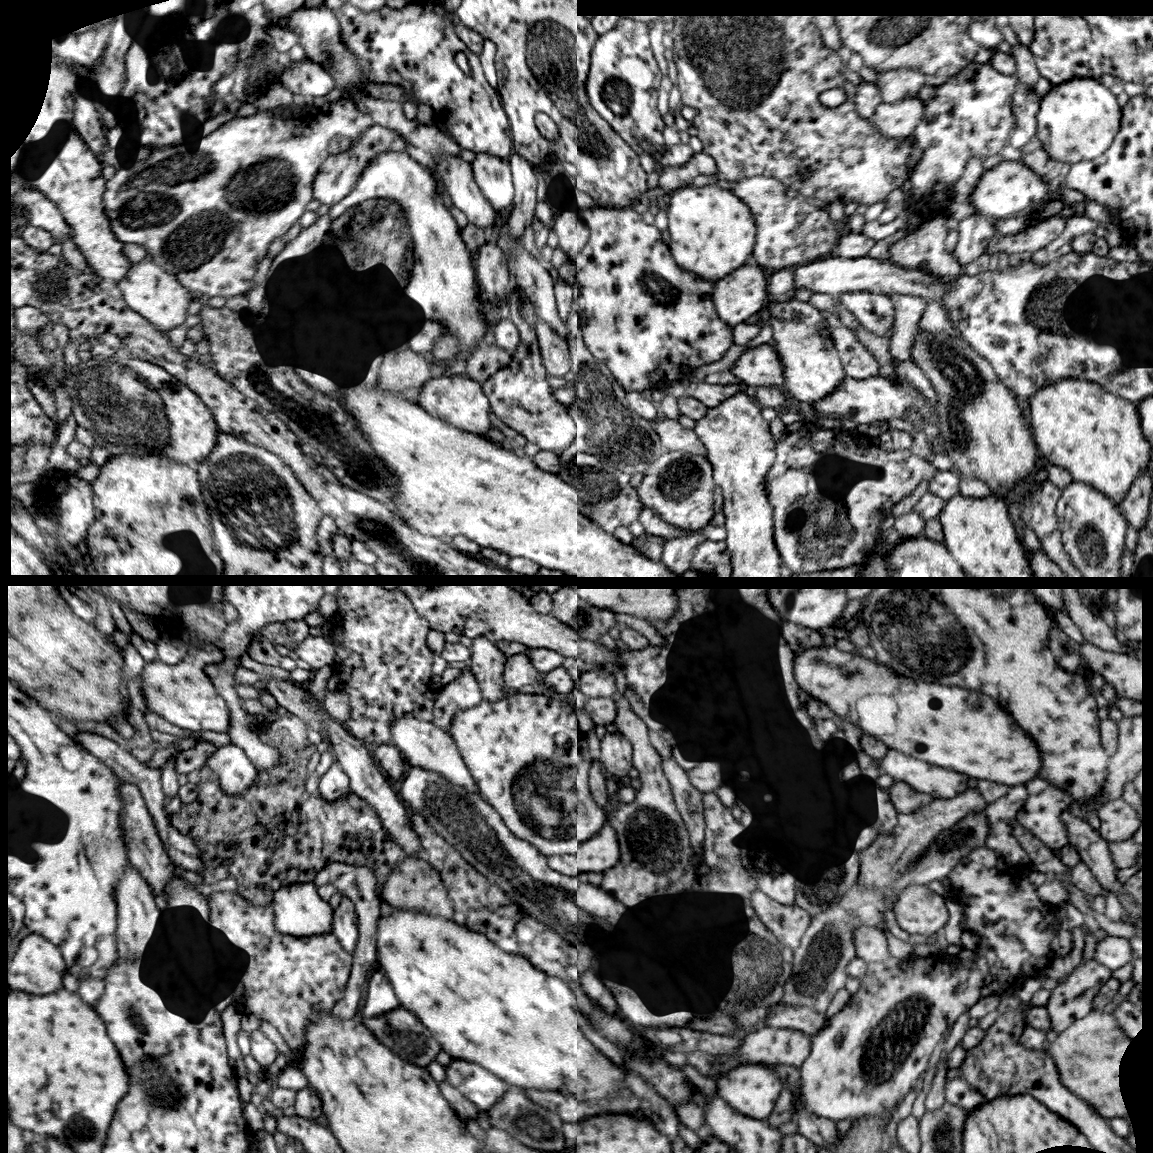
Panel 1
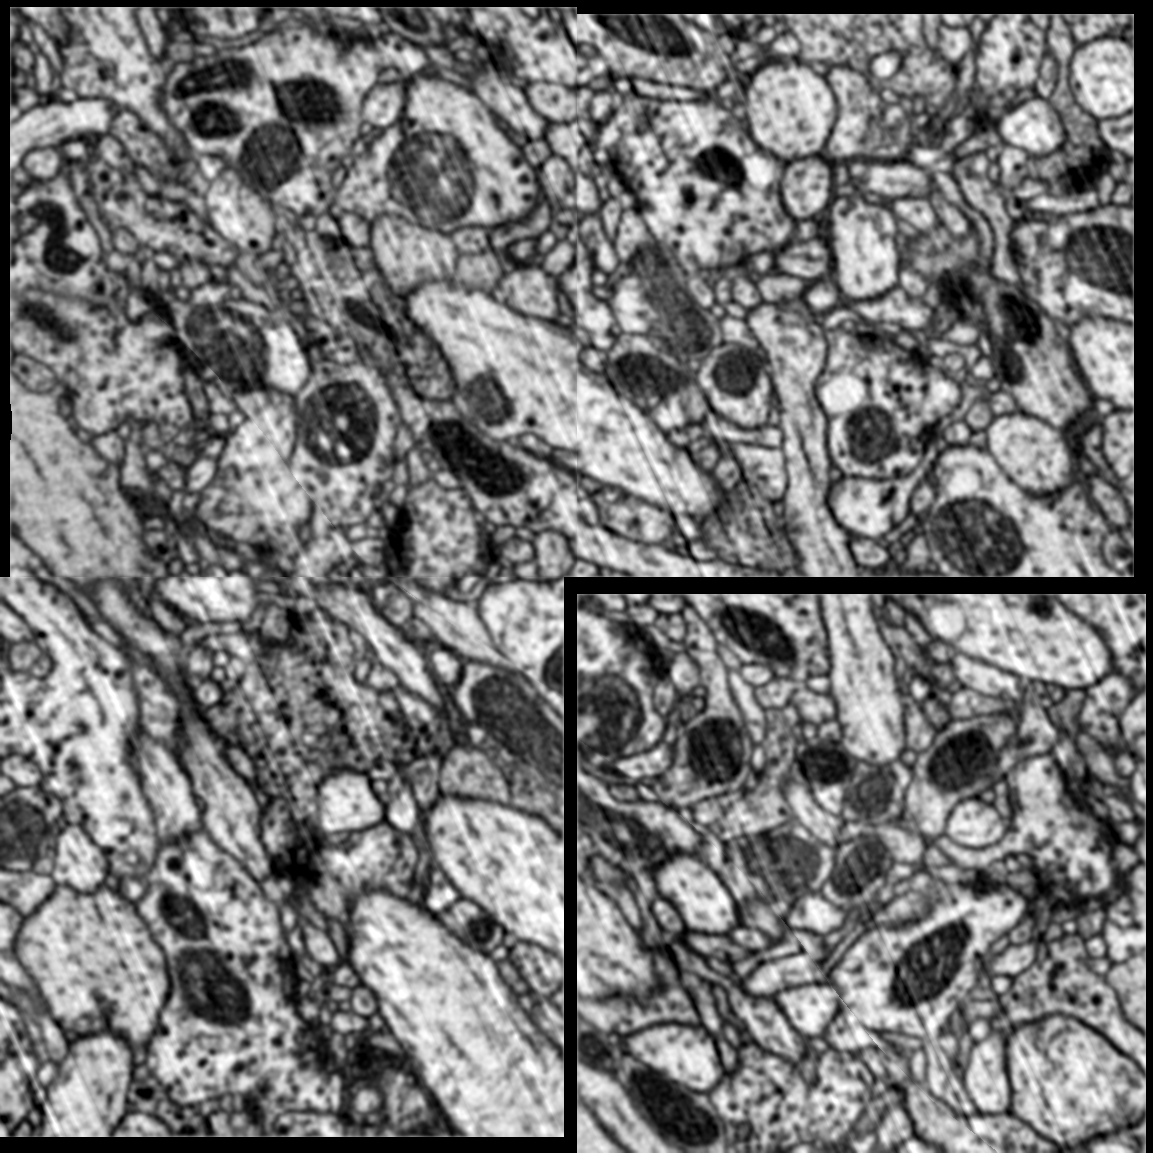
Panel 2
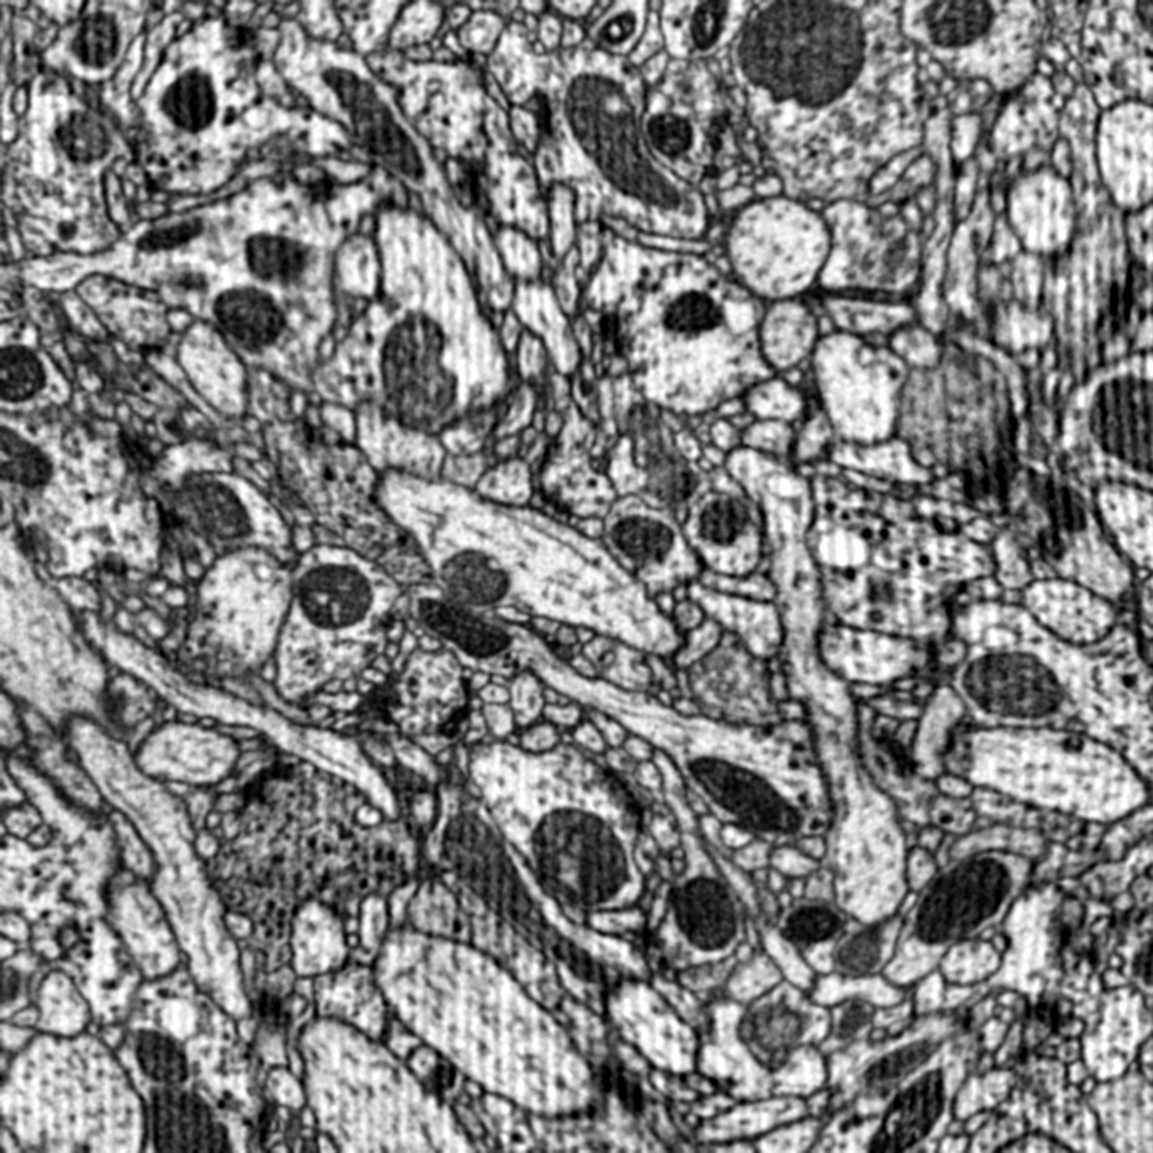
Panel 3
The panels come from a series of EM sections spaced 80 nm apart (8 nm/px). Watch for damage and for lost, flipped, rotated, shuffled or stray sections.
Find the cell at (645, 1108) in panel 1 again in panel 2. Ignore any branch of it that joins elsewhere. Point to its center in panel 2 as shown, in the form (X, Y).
(699, 991)

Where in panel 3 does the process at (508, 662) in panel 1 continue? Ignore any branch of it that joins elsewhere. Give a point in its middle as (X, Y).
(542, 736)

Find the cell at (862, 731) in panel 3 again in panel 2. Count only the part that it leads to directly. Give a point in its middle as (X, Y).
(899, 641)

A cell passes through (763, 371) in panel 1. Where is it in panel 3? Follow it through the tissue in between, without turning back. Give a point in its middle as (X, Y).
(773, 400)

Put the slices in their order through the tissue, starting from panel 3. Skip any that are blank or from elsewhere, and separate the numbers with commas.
3, 2, 1

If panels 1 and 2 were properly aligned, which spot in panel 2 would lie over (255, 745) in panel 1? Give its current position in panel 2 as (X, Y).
(293, 643)

